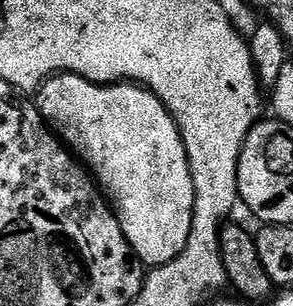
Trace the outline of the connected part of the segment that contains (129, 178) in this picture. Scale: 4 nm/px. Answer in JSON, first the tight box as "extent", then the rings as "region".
{"extent":[36,73,194,267],"region":[[[59,73],[55,76],[47,77],[42,88],[37,90],[36,104],[47,126],[81,158],[87,170],[96,178],[97,184],[100,186],[103,194],[108,198],[109,204],[112,206],[118,218],[118,222],[128,239],[128,243],[134,248],[134,253],[138,256],[143,266],[157,267],[159,265],[167,265],[172,259],[176,259],[181,255],[186,249],[188,235],[192,231],[194,188],[192,187],[192,175],[188,167],[188,159],[184,151],[182,136],[176,127],[176,123],[171,119],[170,113],[160,103],[158,96],[155,93],[151,93],[149,89],[143,89],[141,85],[135,85],[133,83],[96,85],[93,81],[89,81],[83,77],[77,77],[75,73]]]}

